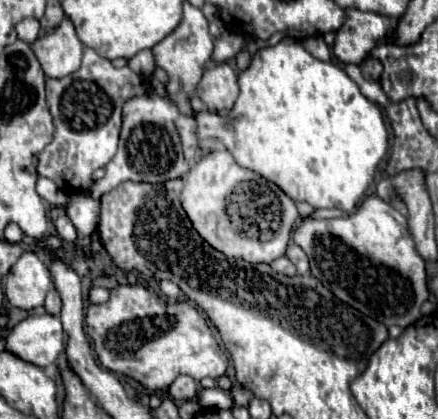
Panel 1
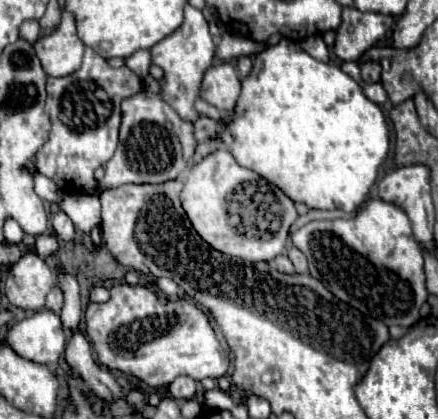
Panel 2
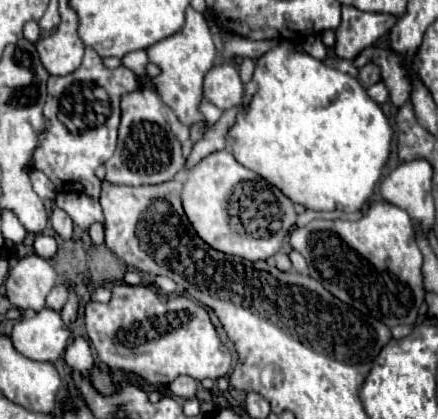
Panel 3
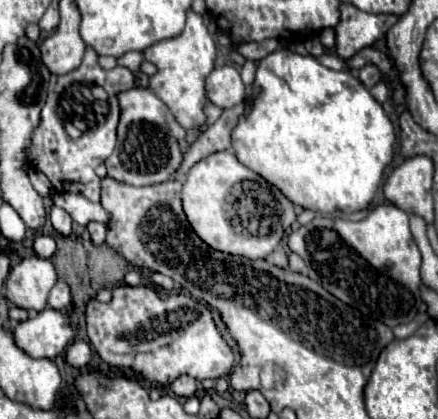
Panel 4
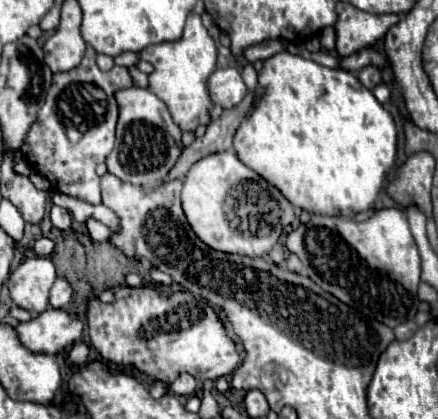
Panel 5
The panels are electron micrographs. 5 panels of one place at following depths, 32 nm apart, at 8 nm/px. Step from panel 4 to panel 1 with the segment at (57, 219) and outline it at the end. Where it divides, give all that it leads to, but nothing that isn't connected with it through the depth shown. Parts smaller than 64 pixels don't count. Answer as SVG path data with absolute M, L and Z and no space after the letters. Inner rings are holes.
M58 214L58 218L54 220L54 228L58 232L58 236L64 240L64 242L74 242L76 240L76 228L74 224L70 222L70 218L66 214Z

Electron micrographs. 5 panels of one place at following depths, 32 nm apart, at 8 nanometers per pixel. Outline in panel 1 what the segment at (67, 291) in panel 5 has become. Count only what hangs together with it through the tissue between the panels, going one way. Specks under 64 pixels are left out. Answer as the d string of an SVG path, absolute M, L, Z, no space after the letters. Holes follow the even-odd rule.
M54 288L48 292L46 302L44 302L44 308L46 308L46 312L48 312L48 314L52 314L52 316L60 316L62 300L60 300L60 296L58 296L58 292L56 292Z

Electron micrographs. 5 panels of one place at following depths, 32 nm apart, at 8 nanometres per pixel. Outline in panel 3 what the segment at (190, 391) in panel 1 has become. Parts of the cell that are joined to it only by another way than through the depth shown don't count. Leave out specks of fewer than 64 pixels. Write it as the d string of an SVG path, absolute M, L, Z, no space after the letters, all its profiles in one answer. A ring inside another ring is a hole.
M178 376L178 378L168 386L168 390L172 392L172 396L176 396L176 398L194 398L196 388L198 388L198 384L196 384L196 380L190 378L190 376Z

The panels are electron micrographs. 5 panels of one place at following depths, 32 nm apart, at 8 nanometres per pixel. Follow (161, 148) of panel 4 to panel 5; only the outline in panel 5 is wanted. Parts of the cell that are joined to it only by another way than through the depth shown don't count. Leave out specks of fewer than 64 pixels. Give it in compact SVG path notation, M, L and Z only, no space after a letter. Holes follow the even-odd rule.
M140 86L116 92L116 100L120 106L120 118L116 128L116 146L106 158L108 172L134 186L154 186L164 182L180 158L180 146L168 134L162 118L162 112L168 112L166 104L148 88Z

